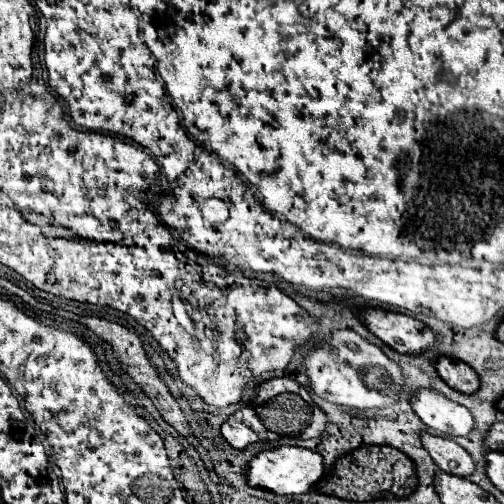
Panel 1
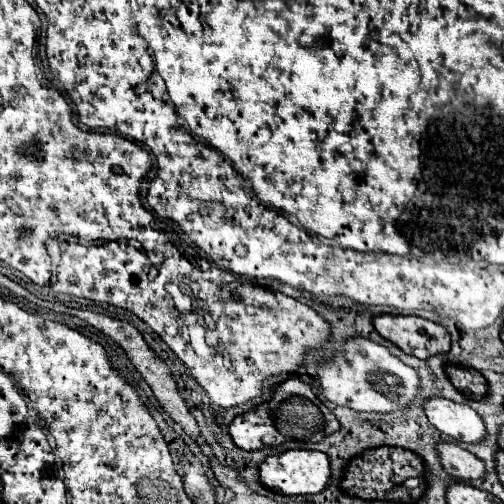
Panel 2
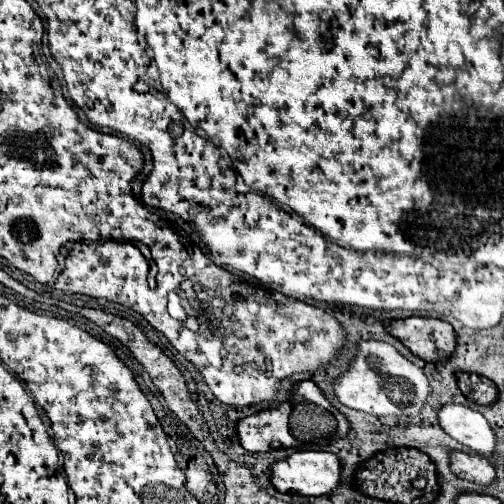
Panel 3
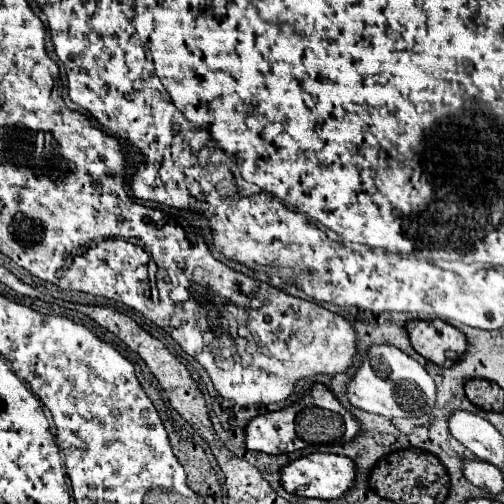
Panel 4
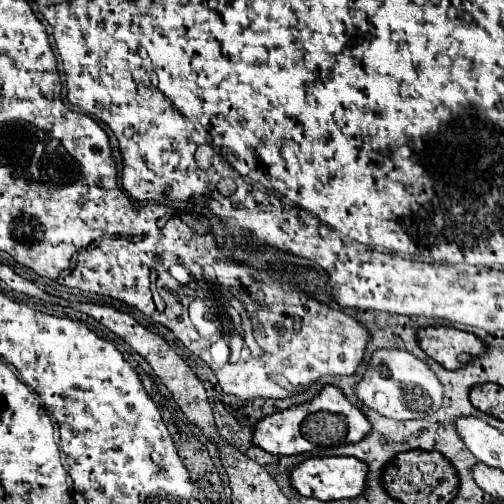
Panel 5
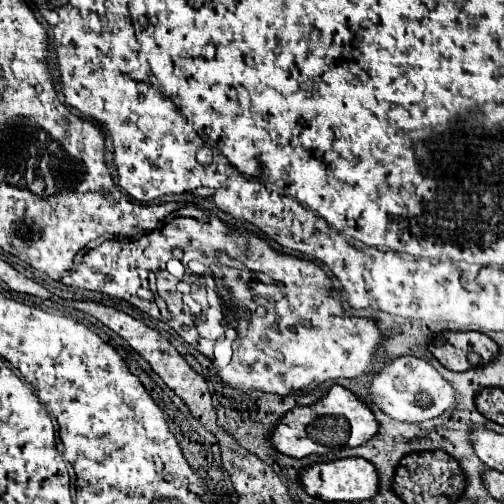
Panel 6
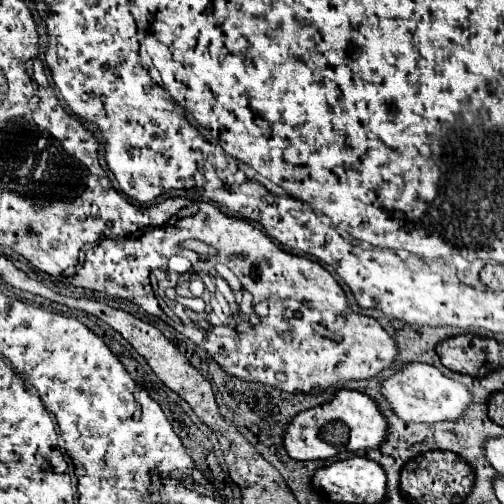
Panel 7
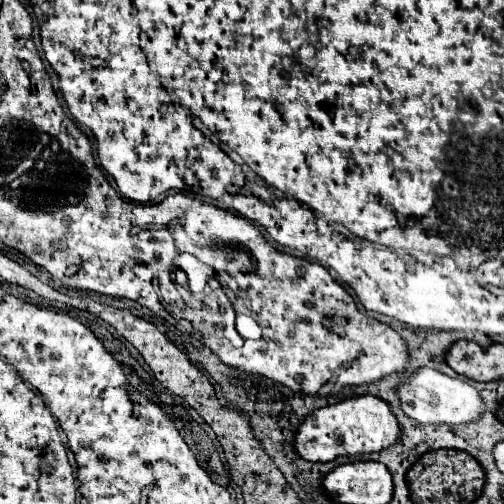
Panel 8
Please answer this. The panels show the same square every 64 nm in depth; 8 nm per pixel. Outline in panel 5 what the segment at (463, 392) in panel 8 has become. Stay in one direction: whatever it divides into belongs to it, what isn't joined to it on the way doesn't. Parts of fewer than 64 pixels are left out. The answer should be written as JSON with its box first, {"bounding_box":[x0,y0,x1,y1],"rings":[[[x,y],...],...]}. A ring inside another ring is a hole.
{"bounding_box":[356,348,442,420],"rings":[[[382,348],[372,354],[364,376],[356,384],[356,396],[366,408],[386,418],[414,420],[424,418],[430,412],[436,412],[436,408],[440,408],[442,388],[440,380],[436,380],[434,372],[422,360],[418,360],[406,350]]]}

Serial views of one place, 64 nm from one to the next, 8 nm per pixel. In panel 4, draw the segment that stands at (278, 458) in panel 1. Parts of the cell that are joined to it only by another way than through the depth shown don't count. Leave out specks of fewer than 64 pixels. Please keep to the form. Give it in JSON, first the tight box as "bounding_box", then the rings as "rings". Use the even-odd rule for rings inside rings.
{"bounding_box":[280,452,354,500],"rings":[[[314,452],[306,454],[280,470],[280,484],[286,492],[306,496],[306,498],[320,498],[320,500],[334,500],[340,498],[348,488],[354,484],[354,464],[346,456]]]}

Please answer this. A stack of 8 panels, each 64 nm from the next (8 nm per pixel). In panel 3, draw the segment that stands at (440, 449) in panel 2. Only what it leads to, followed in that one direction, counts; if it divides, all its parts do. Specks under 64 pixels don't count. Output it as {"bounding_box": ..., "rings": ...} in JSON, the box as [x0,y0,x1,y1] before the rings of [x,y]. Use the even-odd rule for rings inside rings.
{"bounding_box":[450,452,494,484],"rings":[[[450,452],[450,470],[468,482],[476,484],[492,484],[494,480],[494,468],[488,462],[488,458],[478,454],[466,454],[466,452]]]}

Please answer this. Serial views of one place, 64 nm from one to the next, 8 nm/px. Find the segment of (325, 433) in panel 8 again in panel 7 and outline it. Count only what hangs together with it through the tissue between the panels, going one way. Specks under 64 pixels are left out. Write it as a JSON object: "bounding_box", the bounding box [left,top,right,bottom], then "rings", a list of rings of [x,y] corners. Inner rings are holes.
{"bounding_box":[284,390,386,460],"rings":[[[338,390],[336,396],[316,408],[310,410],[302,410],[298,412],[292,422],[286,426],[284,430],[284,448],[288,452],[288,456],[292,456],[294,460],[326,460],[336,456],[338,452],[346,452],[346,450],[364,450],[364,448],[376,448],[384,436],[386,436],[386,420],[380,414],[378,406],[362,392],[356,390]],[[342,422],[348,426],[348,438],[346,442],[336,442],[334,436],[334,424]]]}

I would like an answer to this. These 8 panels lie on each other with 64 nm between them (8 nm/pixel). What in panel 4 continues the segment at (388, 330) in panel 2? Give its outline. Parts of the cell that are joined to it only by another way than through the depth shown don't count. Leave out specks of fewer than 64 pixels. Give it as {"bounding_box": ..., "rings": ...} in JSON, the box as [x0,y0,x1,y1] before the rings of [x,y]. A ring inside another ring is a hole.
{"bounding_box":[406,318,466,366],"rings":[[[438,318],[410,320],[406,332],[412,348],[438,366],[452,366],[466,352],[466,336]]]}

